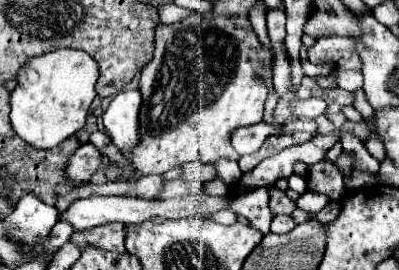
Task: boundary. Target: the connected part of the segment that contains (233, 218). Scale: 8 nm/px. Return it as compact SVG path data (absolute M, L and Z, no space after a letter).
M221 210L207 215L207 218L212 218L214 221L224 225L231 225L237 221L237 215L230 210Z

